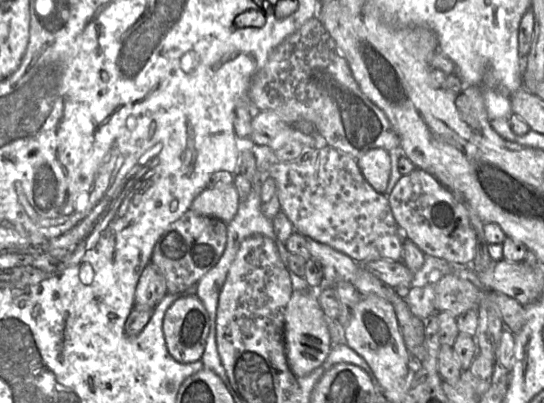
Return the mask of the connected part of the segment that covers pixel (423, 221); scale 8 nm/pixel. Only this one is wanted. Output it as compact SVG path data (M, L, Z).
M415 168L410 174L402 176L388 196L389 205L398 227L405 232L426 256L440 258L449 263L470 264L475 257L475 232L465 205L459 198L444 187L435 177Z

